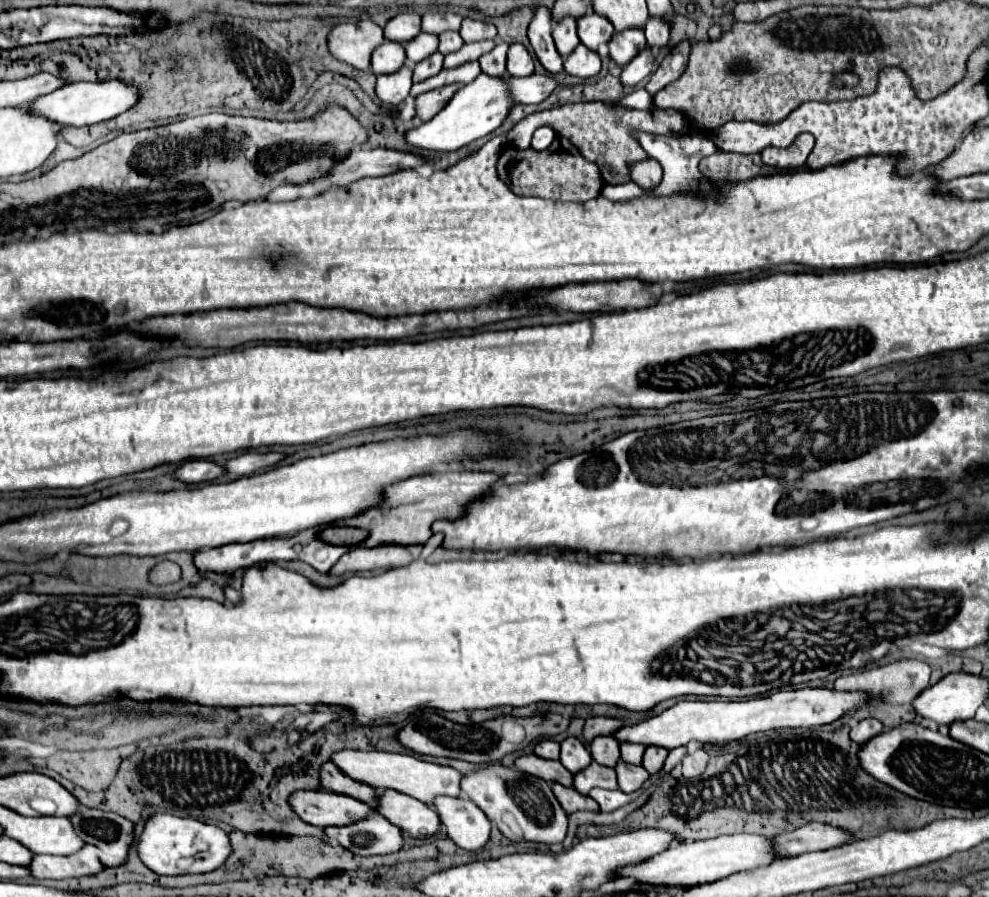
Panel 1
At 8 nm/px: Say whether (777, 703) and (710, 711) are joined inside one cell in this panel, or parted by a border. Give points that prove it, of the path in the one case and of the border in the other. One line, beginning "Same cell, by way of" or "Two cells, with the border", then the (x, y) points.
Same cell, by way of (744, 712)

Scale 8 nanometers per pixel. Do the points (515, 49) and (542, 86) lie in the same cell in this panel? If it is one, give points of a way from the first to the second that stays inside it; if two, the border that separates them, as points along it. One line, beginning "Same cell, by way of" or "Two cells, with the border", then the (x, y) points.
Two cells, with the border (507, 73), (513, 77), (526, 77), (535, 74)

